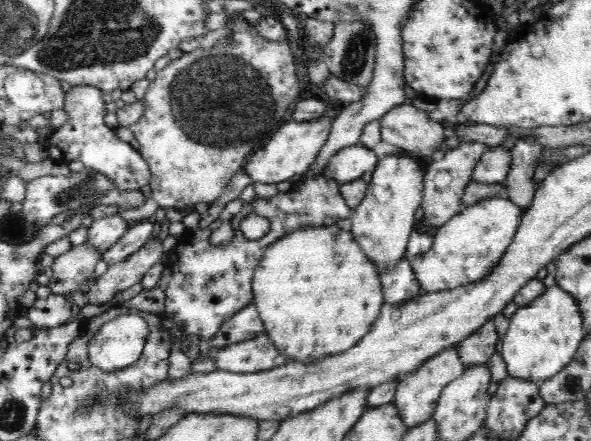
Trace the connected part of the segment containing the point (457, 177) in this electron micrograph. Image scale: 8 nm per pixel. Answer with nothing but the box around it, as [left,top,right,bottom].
[422,141,490,228]

